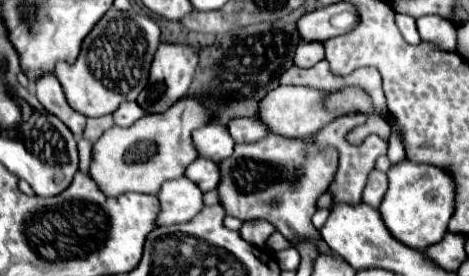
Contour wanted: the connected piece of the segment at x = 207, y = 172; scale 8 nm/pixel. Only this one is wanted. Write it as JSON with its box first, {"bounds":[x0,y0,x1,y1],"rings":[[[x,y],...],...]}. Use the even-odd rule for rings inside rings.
{"bounds":[186,159,220,193],"rings":[[[196,159],[194,163],[188,165],[186,177],[192,183],[200,185],[200,189],[204,189],[204,193],[206,193],[206,191],[216,189],[216,181],[220,181],[220,171],[216,169],[216,163],[204,161],[204,159]]]}

